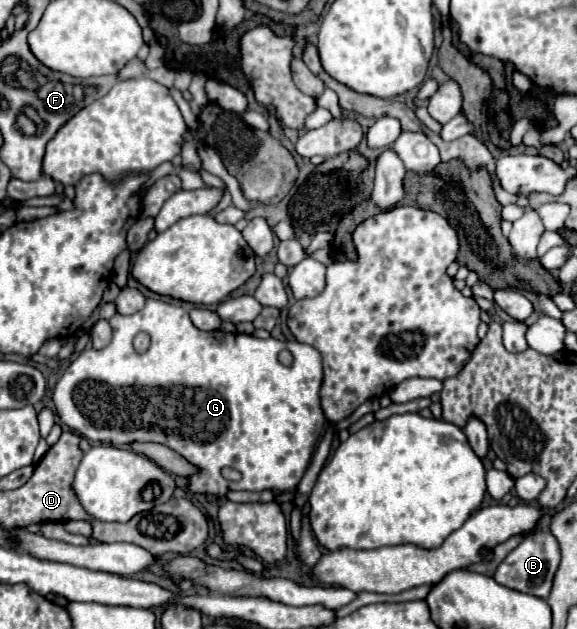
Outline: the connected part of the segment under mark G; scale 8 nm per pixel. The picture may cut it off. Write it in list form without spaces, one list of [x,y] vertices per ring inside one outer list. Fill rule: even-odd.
[[[146,300],[146,306],[132,314],[132,316],[122,316],[122,314],[116,314],[112,320],[110,320],[110,326],[112,326],[112,332],[114,332],[114,338],[112,342],[102,348],[102,350],[94,350],[94,348],[86,348],[84,352],[80,352],[80,356],[70,364],[70,368],[64,372],[64,376],[58,380],[56,388],[54,388],[54,406],[56,406],[56,414],[60,416],[60,422],[66,424],[70,430],[78,432],[80,436],[88,438],[90,442],[102,442],[102,444],[112,444],[112,446],[122,446],[122,444],[130,444],[132,440],[138,440],[138,442],[160,442],[160,444],[166,444],[168,448],[172,448],[174,452],[178,452],[180,456],[184,456],[194,468],[196,472],[192,476],[188,476],[188,490],[190,492],[198,492],[198,494],[218,494],[218,496],[224,496],[228,490],[272,490],[272,492],[284,492],[284,490],[294,490],[300,482],[300,478],[304,476],[306,468],[308,468],[308,460],[312,456],[312,448],[316,444],[316,440],[324,434],[326,430],[326,418],[322,414],[322,408],[320,408],[320,384],[322,384],[322,364],[320,364],[320,354],[316,352],[316,348],[308,346],[308,344],[302,344],[302,342],[288,342],[288,350],[292,352],[294,356],[294,366],[286,368],[278,362],[278,354],[286,348],[284,342],[276,340],[276,338],[268,338],[268,340],[260,340],[260,338],[254,338],[250,334],[240,334],[240,332],[224,332],[224,330],[212,330],[212,332],[204,332],[204,330],[198,330],[190,318],[188,318],[188,312],[182,308],[182,306],[174,306],[174,304],[168,304],[164,300]],[[138,332],[146,332],[150,334],[150,348],[144,352],[144,354],[138,354],[132,346],[132,340]],[[224,466],[230,466],[230,468],[236,468],[240,474],[242,474],[242,480],[238,482],[230,482],[226,480],[220,470]]]

